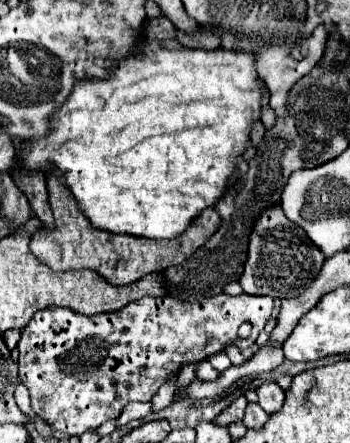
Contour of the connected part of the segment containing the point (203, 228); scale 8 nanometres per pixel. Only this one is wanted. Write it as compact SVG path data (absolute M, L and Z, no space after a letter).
M50 193L50 207L56 219L52 231L40 229L32 241L30 251L36 255L40 263L46 263L54 271L68 269L92 269L108 283L114 285L130 285L150 273L160 273L172 265L180 265L186 261L196 249L200 249L220 227L220 215L210 207L202 211L200 217L192 221L184 235L172 241L154 241L154 239L138 239L128 235L110 235L108 231L96 229L78 209L74 199L68 199L68 193Z

